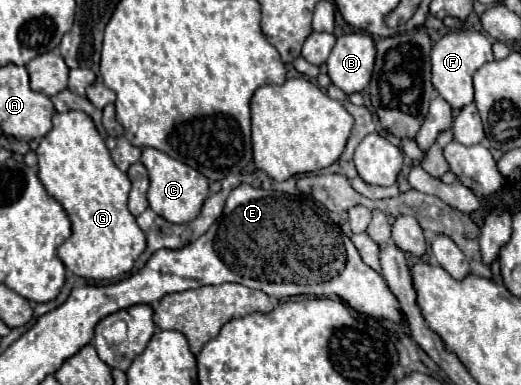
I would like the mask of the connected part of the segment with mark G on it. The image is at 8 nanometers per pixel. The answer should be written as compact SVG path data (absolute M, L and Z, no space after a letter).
M84 111L54 113L52 123L54 127L40 141L36 155L38 155L38 179L42 181L48 195L64 207L72 223L72 235L58 247L58 257L62 259L66 269L70 269L74 275L80 275L84 279L106 281L106 279L122 277L132 269L134 261L146 247L146 237L126 207L128 193L130 193L130 179L114 165L104 139L100 137L96 125Z

